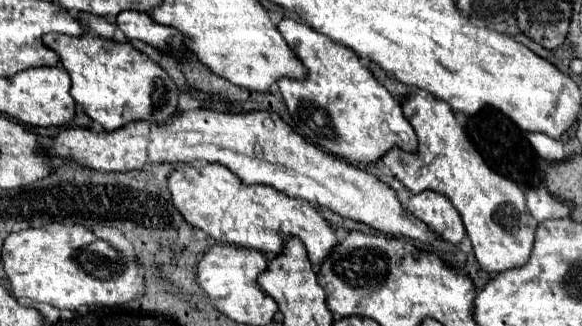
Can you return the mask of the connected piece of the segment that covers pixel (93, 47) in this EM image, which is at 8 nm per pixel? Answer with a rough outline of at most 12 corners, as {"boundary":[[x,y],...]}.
{"boundary":[[47,33],[71,97],[105,131],[179,109],[131,43]]}

